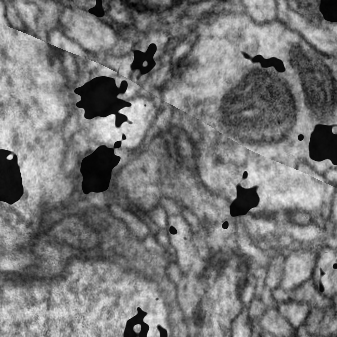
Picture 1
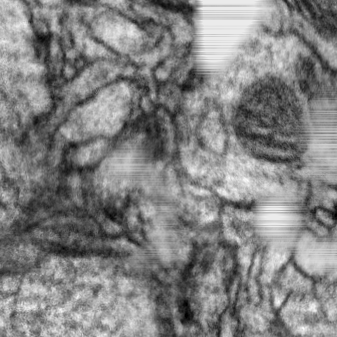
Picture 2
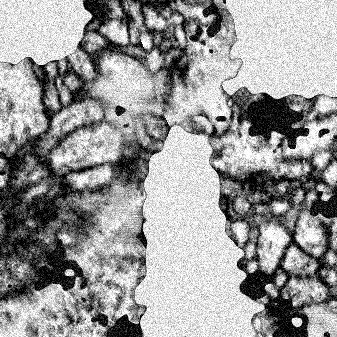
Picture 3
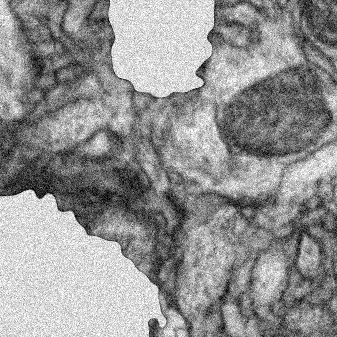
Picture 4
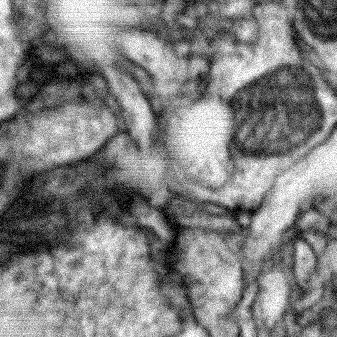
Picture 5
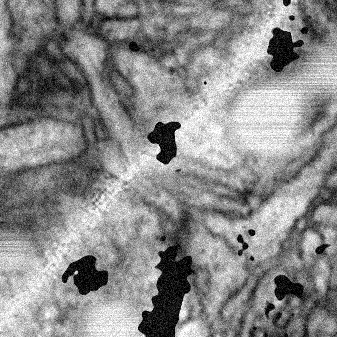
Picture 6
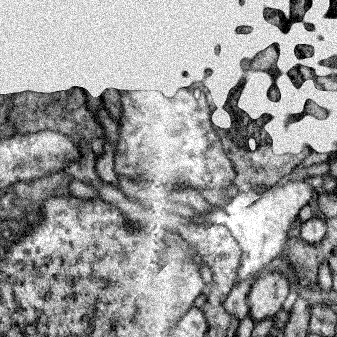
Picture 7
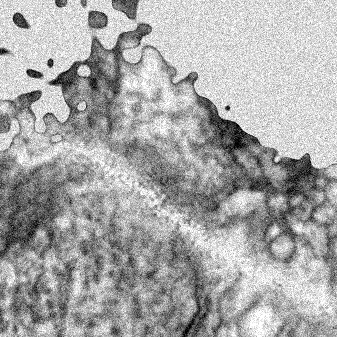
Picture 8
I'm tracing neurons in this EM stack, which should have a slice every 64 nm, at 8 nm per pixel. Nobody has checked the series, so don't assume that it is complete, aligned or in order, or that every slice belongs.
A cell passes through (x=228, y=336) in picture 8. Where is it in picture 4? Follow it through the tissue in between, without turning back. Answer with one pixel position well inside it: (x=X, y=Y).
(x=242, y=275)

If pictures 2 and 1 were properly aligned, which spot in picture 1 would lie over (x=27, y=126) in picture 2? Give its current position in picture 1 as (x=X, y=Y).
(x=40, y=131)

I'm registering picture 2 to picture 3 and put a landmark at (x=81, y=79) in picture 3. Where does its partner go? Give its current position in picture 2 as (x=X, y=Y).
(x=82, y=50)

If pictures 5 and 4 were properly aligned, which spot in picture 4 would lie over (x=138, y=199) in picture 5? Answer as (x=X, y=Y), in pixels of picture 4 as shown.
(x=141, y=185)

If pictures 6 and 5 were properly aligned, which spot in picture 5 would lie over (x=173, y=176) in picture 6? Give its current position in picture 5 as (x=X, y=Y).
(x=168, y=197)

